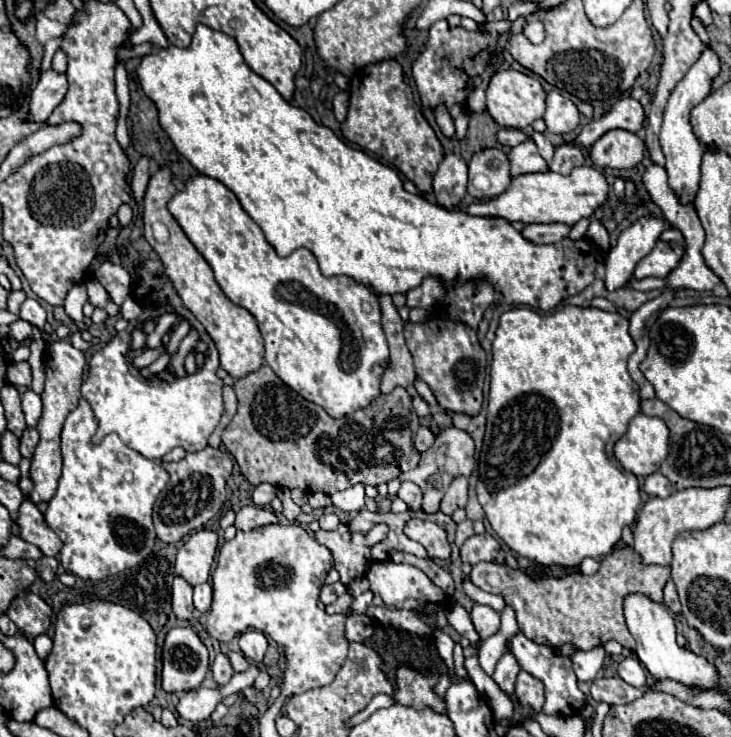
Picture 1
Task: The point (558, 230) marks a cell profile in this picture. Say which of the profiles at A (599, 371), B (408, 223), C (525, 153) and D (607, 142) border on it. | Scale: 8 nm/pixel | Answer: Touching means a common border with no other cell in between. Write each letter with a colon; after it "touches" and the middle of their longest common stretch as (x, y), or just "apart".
A: apart
B: touches (540, 244)
C: apart
D: apart

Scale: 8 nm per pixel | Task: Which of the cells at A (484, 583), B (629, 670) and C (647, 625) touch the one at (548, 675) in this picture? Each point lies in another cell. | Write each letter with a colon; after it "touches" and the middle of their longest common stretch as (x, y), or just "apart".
A: touches (537, 642)
B: apart
C: apart

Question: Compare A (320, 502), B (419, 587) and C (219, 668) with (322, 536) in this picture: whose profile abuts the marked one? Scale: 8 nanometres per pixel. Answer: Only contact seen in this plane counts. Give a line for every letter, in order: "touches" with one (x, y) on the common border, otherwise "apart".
A: apart
B: touches (369, 568)
C: apart

